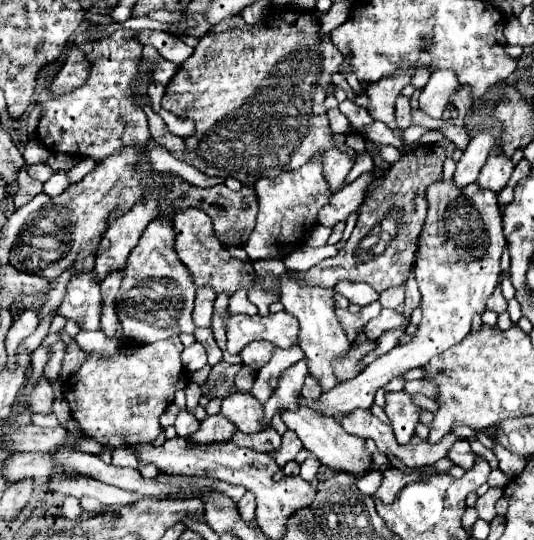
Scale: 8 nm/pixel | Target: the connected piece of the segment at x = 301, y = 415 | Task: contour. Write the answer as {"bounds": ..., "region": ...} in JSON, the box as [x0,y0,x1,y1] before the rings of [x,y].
{"bounds":[280,407,376,477],"region":[[[298,407],[296,411],[282,411],[280,417],[286,423],[286,427],[292,429],[298,435],[298,439],[304,445],[304,449],[314,453],[320,459],[322,465],[326,465],[326,467],[330,467],[334,471],[350,473],[354,477],[362,477],[362,475],[366,475],[366,473],[376,469],[372,457],[364,449],[366,441],[356,437],[356,435],[346,433],[336,419],[328,419],[324,415],[316,415],[312,409],[306,409],[306,407]]]}

